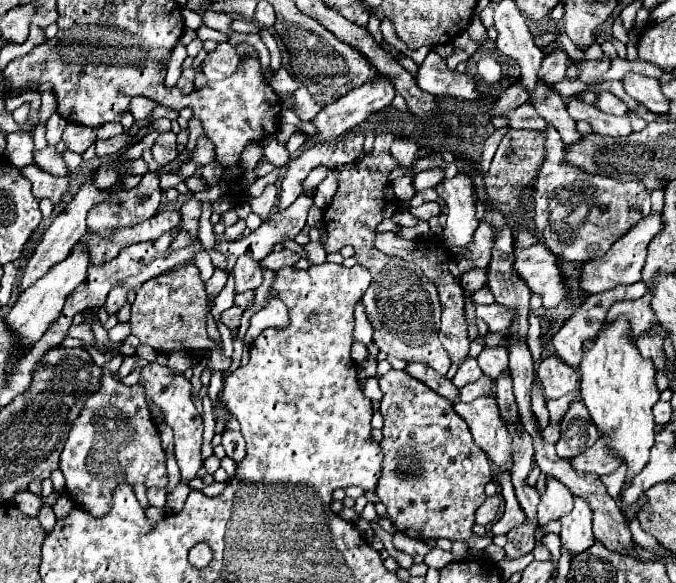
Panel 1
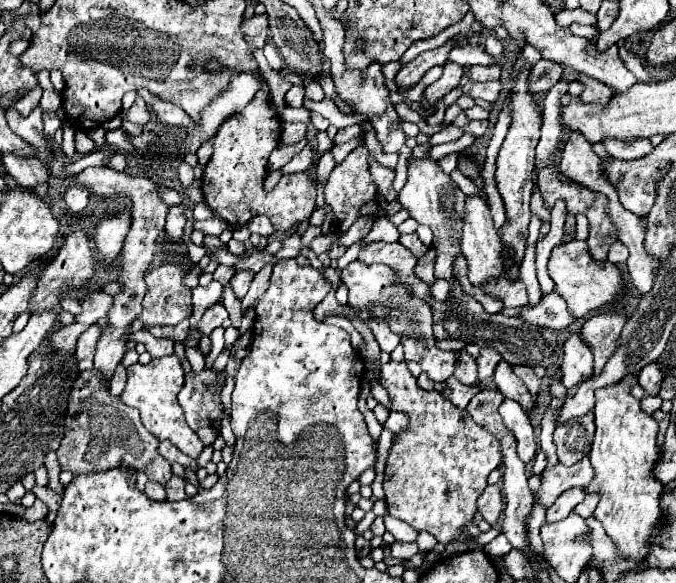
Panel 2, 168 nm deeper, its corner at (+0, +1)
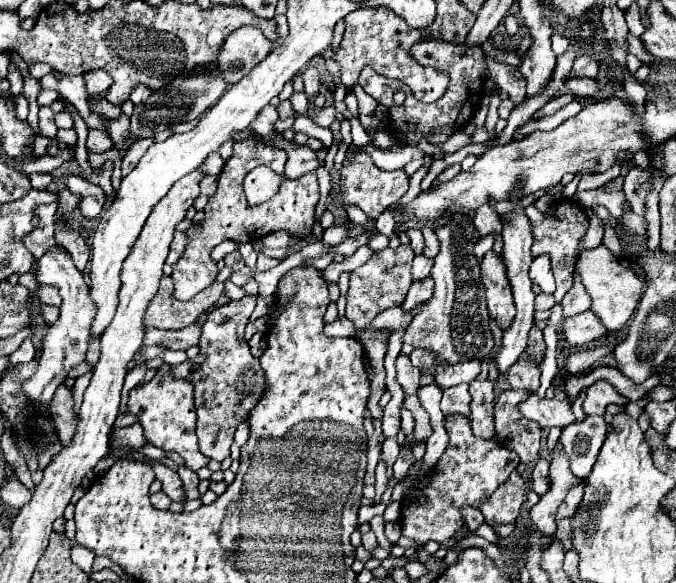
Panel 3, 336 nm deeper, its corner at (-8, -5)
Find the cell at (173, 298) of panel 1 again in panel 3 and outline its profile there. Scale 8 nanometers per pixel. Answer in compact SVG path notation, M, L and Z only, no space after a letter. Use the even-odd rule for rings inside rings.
M162 276L160 282L160 292L156 294L156 300L148 306L148 312L144 316L146 326L154 328L164 328L164 330L182 330L196 322L196 318L206 312L222 294L224 294L224 284L214 282L208 286L204 292L196 294L188 302L180 302L172 296L174 290L174 280L172 276Z

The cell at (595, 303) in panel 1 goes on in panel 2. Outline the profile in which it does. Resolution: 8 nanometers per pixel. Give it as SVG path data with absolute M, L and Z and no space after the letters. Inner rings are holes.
M574 334L564 344L564 358L562 358L562 384L566 388L572 388L592 376L592 352L582 342L580 334Z

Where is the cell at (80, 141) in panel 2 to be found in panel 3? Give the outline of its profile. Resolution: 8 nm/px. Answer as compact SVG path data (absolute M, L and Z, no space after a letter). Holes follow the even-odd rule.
M144 138L144 140L140 140L138 144L134 144L134 146L124 154L121 165L122 178L126 177L134 169L136 162L140 160L140 156L146 152L146 148L148 148L152 142L154 142L152 138Z

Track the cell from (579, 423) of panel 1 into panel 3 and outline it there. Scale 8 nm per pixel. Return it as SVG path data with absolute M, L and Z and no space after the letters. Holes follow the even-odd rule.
M606 414L603 417L586 416L582 422L570 424L561 430L562 452L570 458L570 468L578 478L586 478L592 472L596 456L602 448L606 438L607 424L612 421L612 419L606 419ZM590 430L594 430L592 436L590 436Z

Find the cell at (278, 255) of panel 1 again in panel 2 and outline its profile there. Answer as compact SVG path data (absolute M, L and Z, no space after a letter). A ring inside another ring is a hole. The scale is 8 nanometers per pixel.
M256 252L256 254L250 254L248 258L240 258L240 262L234 266L234 270L252 270L254 274L268 262L272 262L274 256L270 254L264 254L264 252Z

